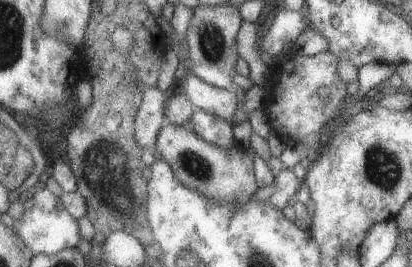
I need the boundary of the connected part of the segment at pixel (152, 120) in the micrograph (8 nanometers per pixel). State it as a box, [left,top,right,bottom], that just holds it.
[135,88,170,148]

